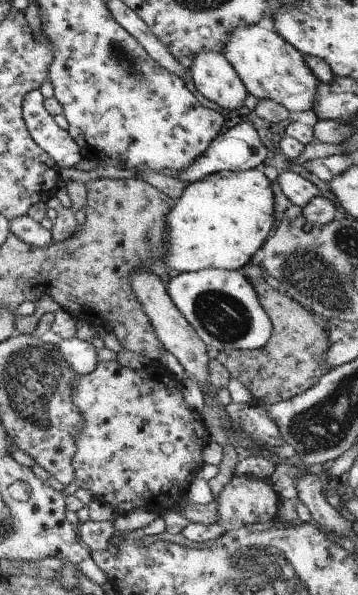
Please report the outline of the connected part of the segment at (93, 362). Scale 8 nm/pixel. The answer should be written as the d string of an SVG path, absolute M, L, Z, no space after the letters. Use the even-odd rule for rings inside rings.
M62 338L57 343L62 357L66 363L80 375L88 375L96 369L98 365L98 353L94 344L89 341L80 340L80 338Z

